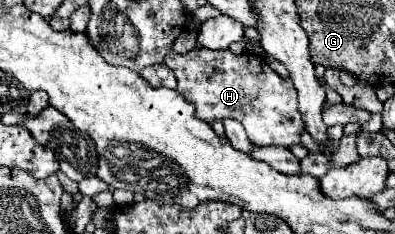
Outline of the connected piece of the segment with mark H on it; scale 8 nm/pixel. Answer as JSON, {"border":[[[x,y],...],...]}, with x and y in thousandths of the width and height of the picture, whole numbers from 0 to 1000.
{"border":[[[489,209],[468,235],[428,218],[413,269],[448,329],[448,397],[494,449],[494,500],[509,517],[600,509],[651,628],[732,628],[762,611],[762,560],[772,543],[752,466],[747,372],[737,372],[732,338],[711,338],[661,244],[641,226],[590,235],[580,209]]]}

